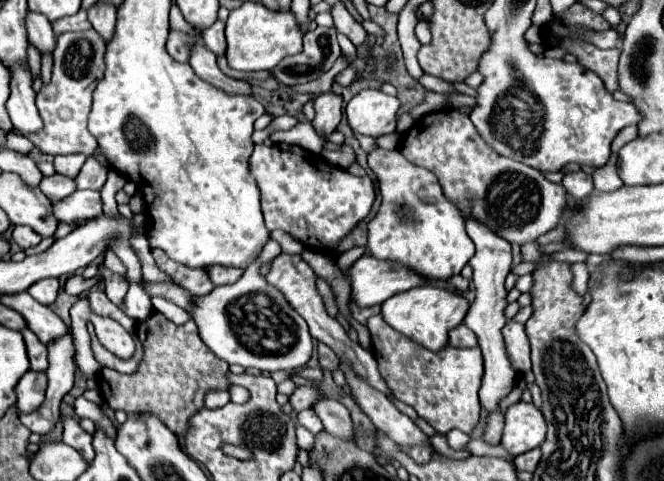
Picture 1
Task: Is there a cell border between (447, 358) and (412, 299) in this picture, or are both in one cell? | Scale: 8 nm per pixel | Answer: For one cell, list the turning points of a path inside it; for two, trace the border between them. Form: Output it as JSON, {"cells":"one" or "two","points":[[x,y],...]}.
{"cells":"two","points":[[381,314],[390,327],[397,329],[406,337],[412,339],[412,341],[417,341],[426,349],[430,349],[430,351],[442,351],[449,344]]}

